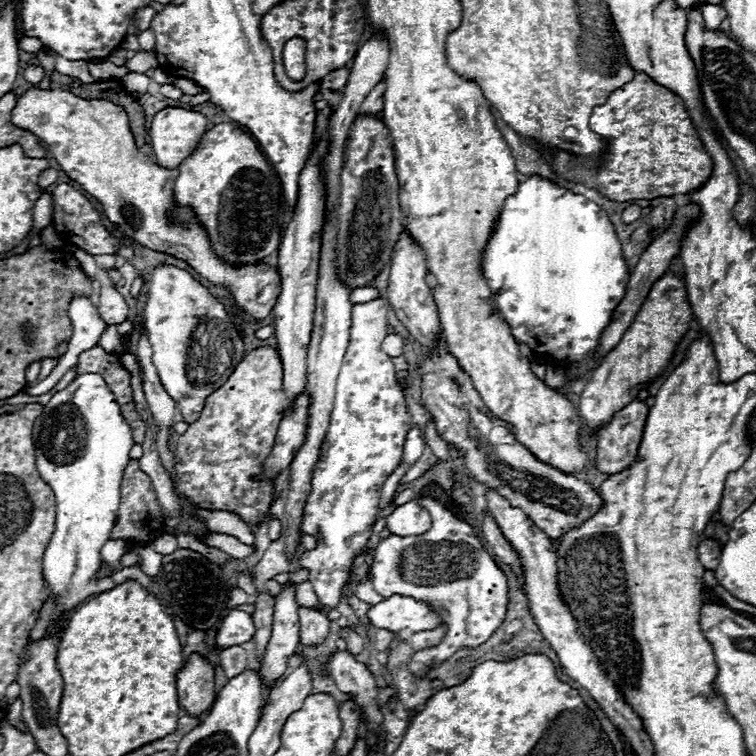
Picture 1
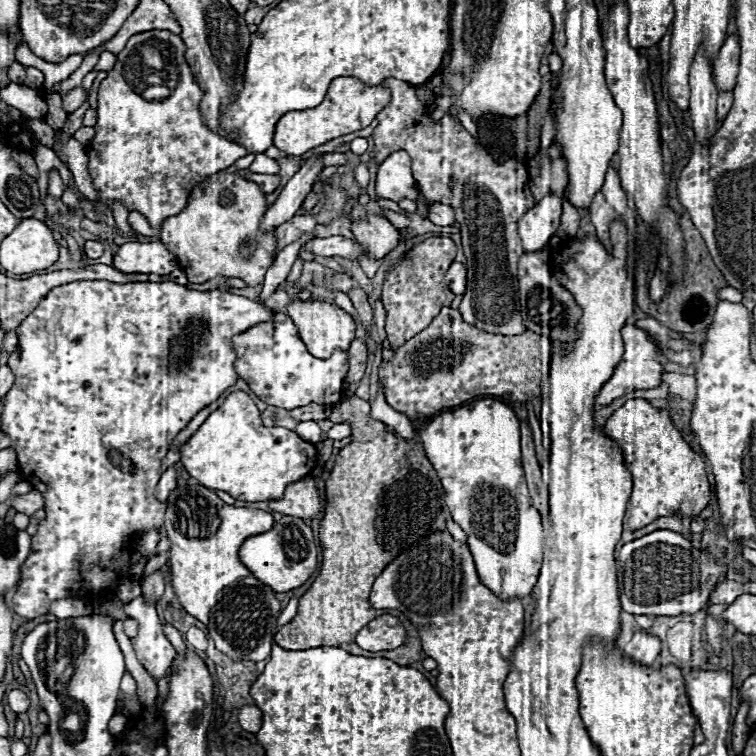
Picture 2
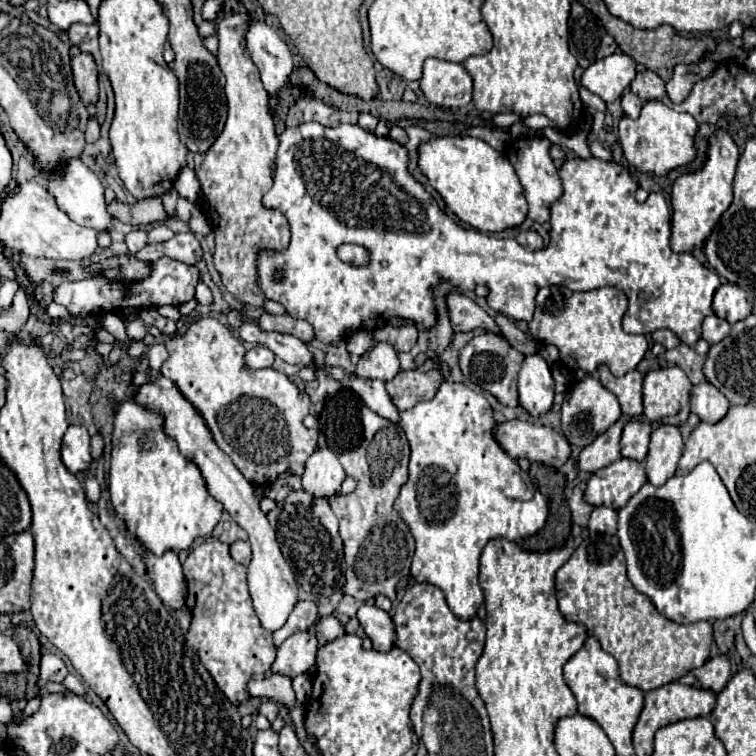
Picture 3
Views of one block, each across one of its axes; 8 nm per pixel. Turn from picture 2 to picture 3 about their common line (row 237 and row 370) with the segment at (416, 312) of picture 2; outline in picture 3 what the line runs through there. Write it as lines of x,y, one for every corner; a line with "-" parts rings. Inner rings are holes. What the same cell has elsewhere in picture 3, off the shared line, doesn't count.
432,370
432,372
398,372
398,376
390,382
386,382
386,390
396,404
400,412
412,408
420,400
430,400
436,394
436,388
440,386
444,378
444,370

